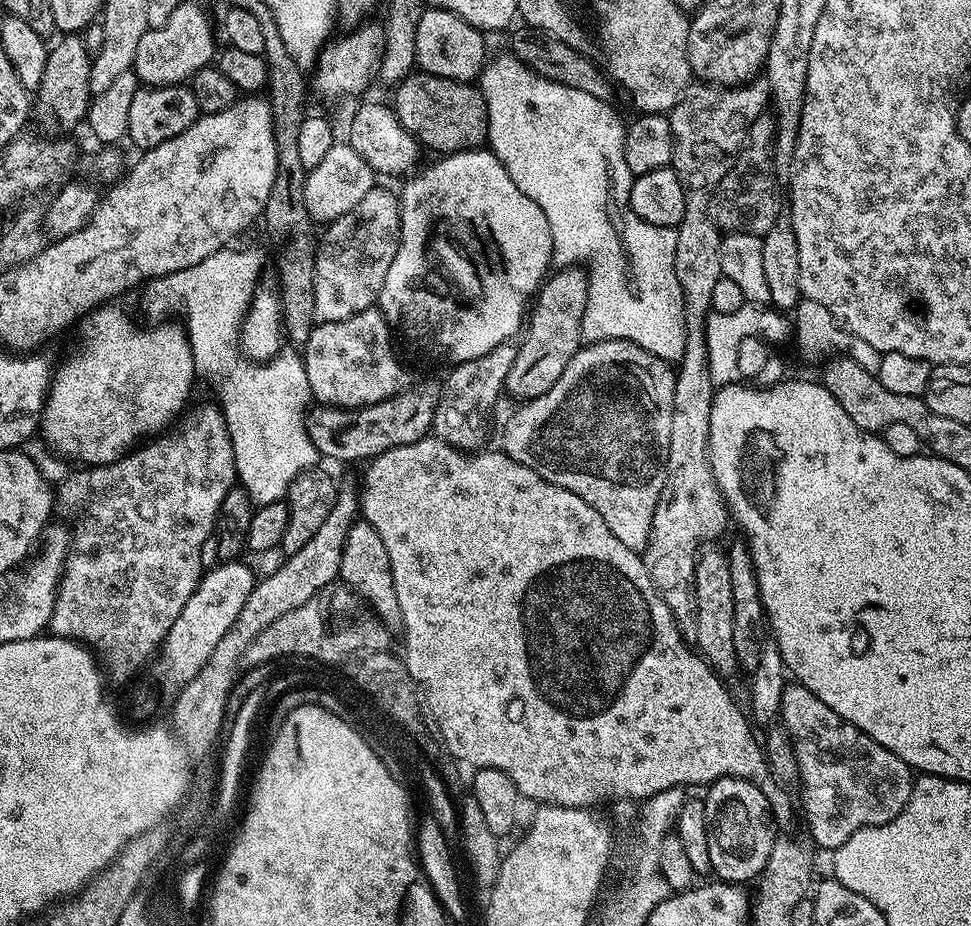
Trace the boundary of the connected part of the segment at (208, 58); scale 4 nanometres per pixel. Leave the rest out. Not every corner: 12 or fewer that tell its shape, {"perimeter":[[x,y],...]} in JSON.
{"perimeter":[[182,2],[138,38],[149,88],[184,84],[217,52],[207,14]]}

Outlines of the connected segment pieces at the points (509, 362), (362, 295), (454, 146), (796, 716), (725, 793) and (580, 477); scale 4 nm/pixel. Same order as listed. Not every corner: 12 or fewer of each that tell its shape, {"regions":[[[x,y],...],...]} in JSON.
{"regions":[[[516,348],[461,360],[440,384],[432,432],[485,447]],[[374,186],[315,245],[316,324],[379,301],[400,202]],[[413,70],[395,85],[398,123],[436,154],[479,149],[479,87]],[[785,683],[804,820],[818,847],[907,806],[913,769]],[[757,784],[707,785],[717,881],[759,877],[778,838]],[[576,351],[499,447],[643,549],[675,371]]]}

